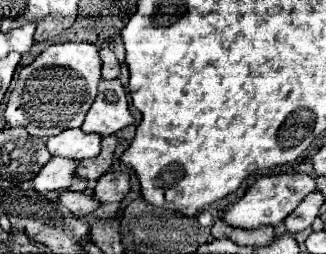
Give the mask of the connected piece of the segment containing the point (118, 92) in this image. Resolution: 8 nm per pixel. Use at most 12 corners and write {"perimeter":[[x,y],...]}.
{"perimeter":[[102,80],[82,130],[110,136],[130,124],[122,82]]}

